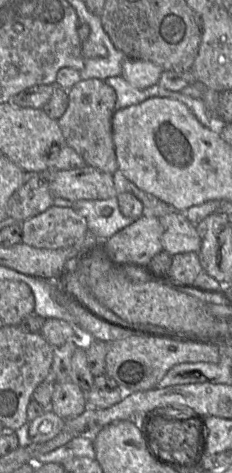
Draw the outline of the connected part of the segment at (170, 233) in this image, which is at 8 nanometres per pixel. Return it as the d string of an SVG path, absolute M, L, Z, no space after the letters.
M167 212L158 219L163 228L162 251L171 256L187 252L198 254L201 238L195 224L191 223L182 212Z

